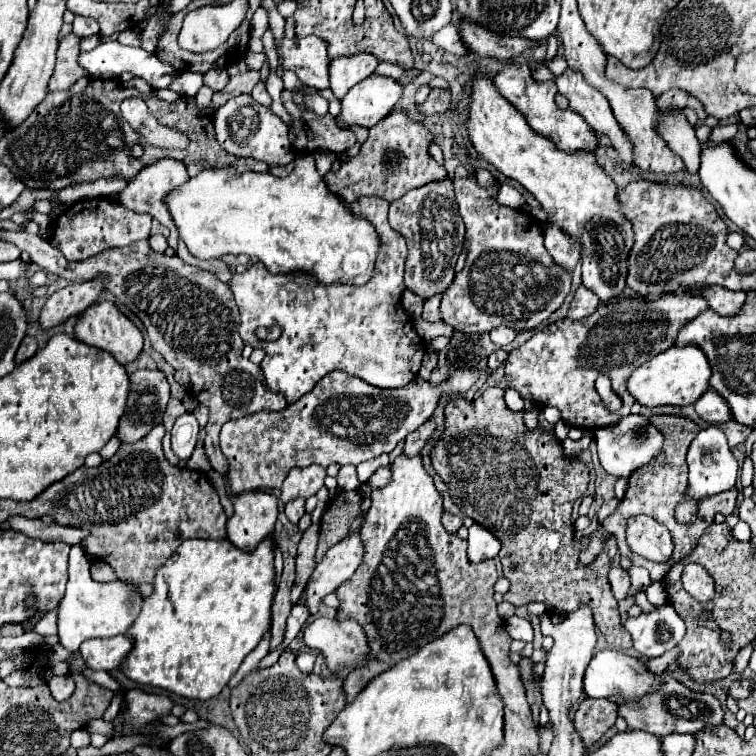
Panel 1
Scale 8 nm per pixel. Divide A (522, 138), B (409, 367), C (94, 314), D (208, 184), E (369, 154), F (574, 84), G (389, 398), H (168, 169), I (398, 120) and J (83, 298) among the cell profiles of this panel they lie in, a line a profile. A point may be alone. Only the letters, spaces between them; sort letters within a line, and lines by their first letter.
A
B
C
D
E I
F
G
H
J

